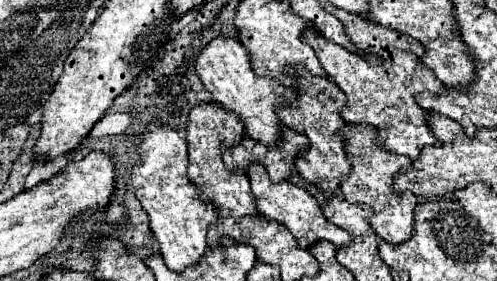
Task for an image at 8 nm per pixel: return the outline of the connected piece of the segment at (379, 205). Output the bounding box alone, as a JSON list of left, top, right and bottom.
[337,124,417,244]

